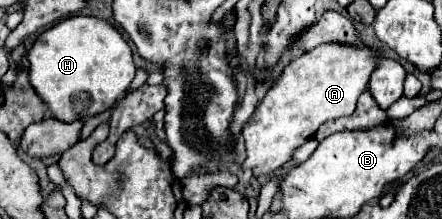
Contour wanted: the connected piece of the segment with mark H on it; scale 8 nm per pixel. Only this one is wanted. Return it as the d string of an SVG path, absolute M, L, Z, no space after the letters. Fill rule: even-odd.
M71 16L39 34L29 58L29 82L59 122L83 122L115 106L135 76L129 44L105 20Z

